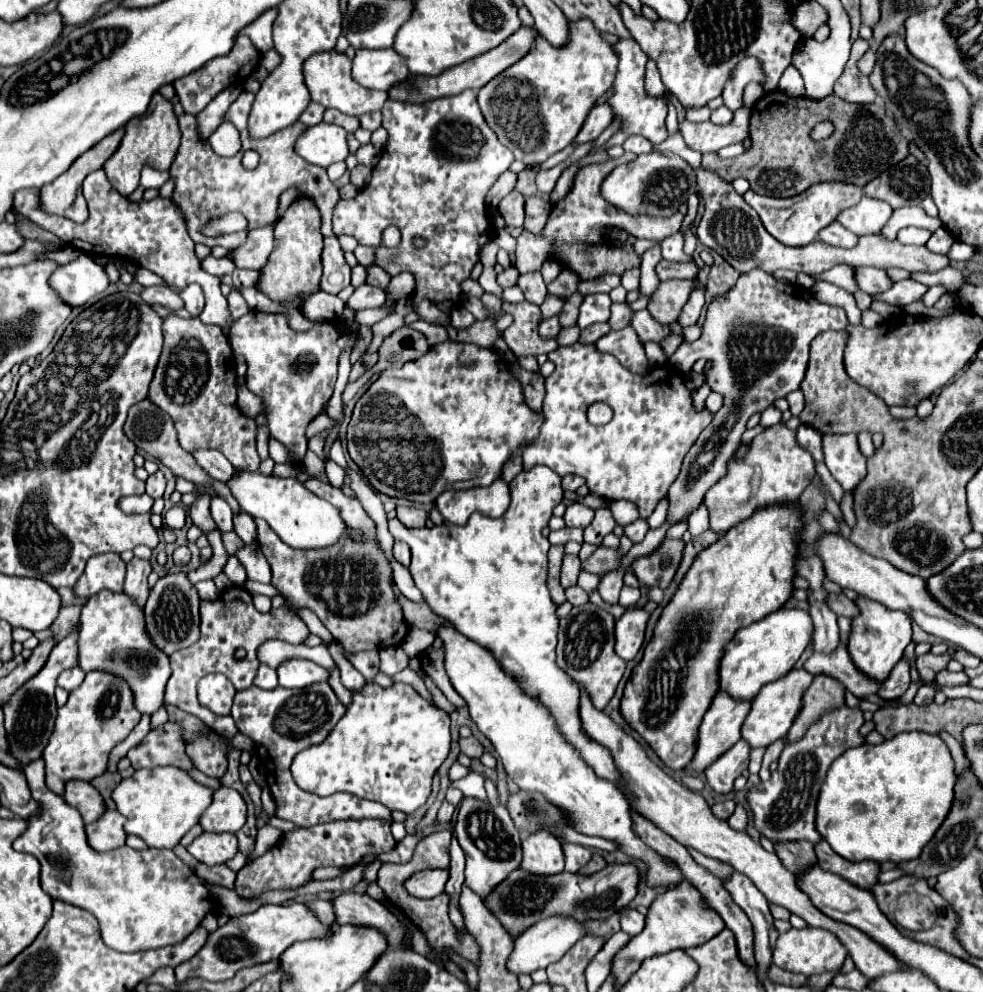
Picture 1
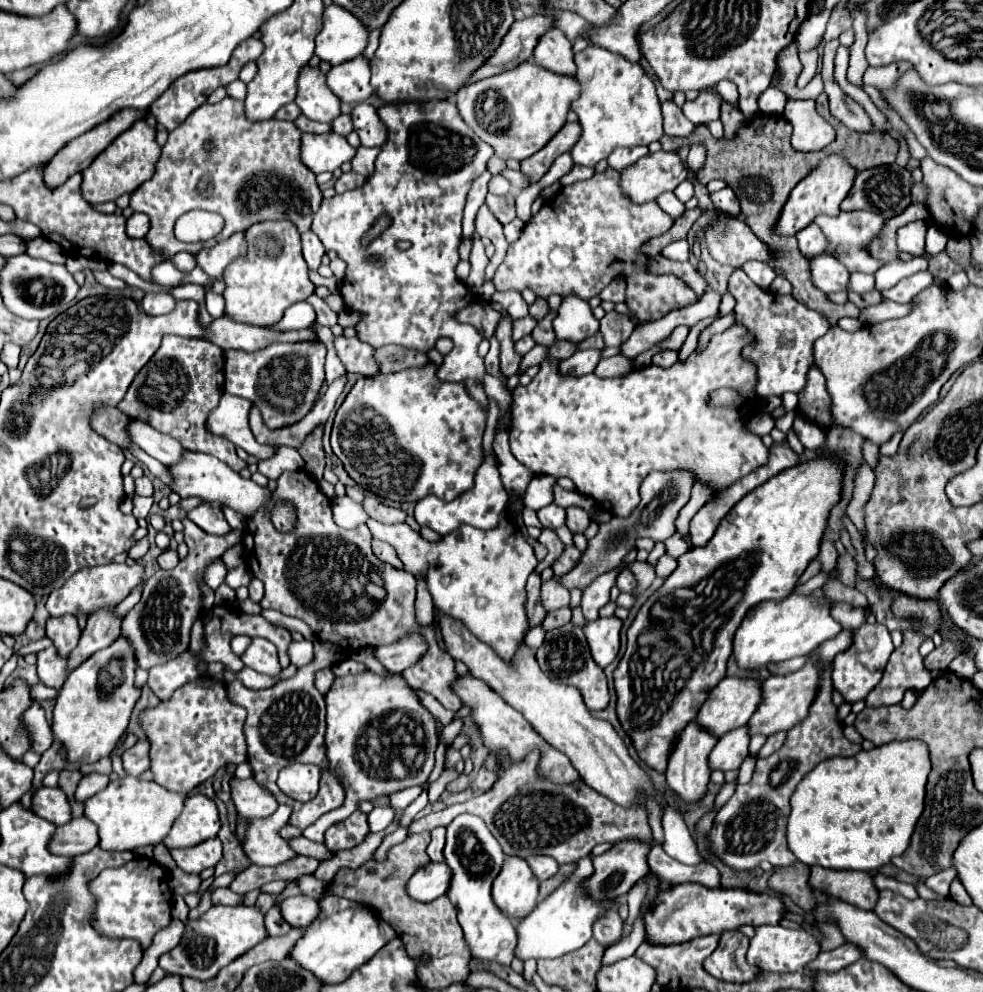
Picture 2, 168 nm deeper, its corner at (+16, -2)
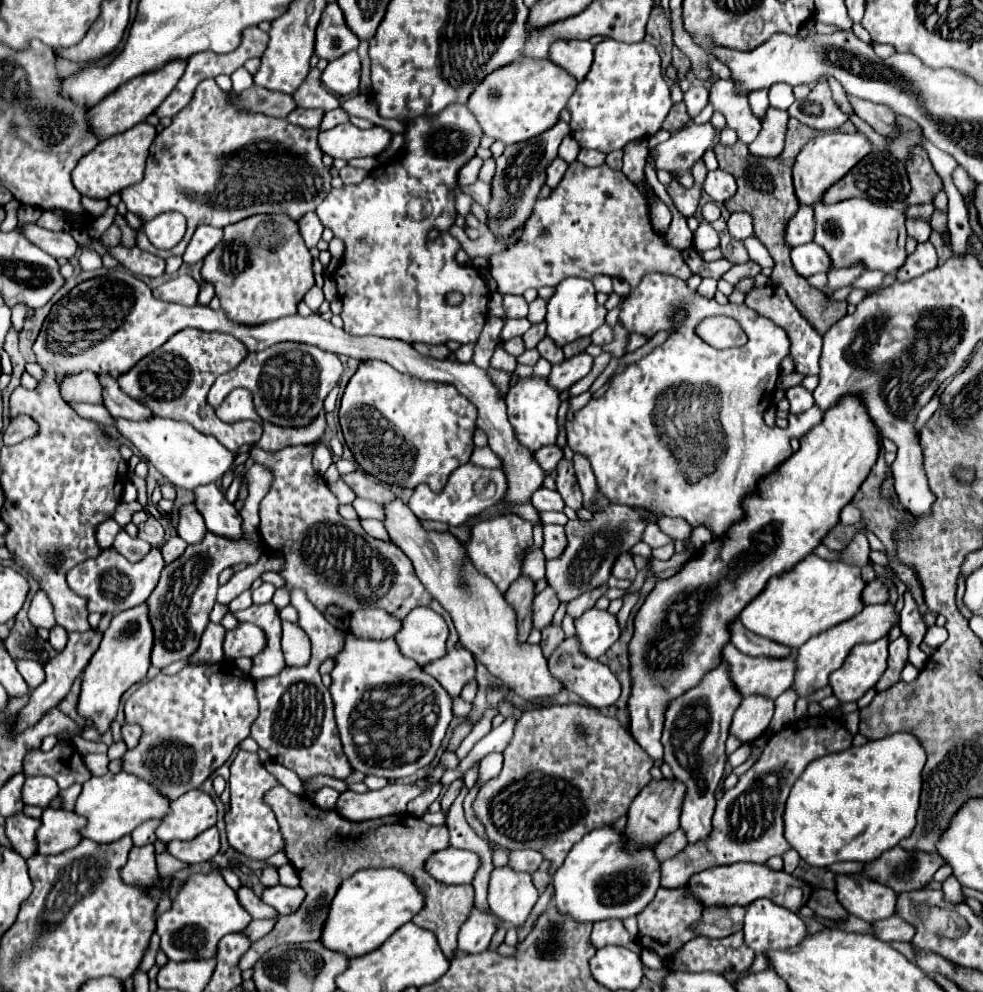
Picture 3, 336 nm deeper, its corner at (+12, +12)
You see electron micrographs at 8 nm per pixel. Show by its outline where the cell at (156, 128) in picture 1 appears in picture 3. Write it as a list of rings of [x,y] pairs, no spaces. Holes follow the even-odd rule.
[[[140,122],[122,134],[114,134],[108,140],[102,140],[92,152],[82,156],[72,172],[72,184],[82,196],[90,196],[96,200],[110,198],[120,190],[136,184],[144,176],[144,164],[148,158],[148,148],[156,138],[156,128]]]

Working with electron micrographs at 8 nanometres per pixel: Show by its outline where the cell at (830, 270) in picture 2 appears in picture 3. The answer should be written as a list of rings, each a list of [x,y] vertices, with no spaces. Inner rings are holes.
[[[814,242],[792,248],[790,260],[792,260],[792,268],[804,278],[816,272],[828,272],[828,254]]]

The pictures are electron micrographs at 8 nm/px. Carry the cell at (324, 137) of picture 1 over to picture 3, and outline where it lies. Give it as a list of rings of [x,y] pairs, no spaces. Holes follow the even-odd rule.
[[[352,122],[340,124],[328,132],[320,132],[318,136],[322,152],[342,160],[352,160],[362,156],[376,158],[378,154],[388,150],[390,140],[392,140],[392,132],[388,132],[382,126],[360,130]]]

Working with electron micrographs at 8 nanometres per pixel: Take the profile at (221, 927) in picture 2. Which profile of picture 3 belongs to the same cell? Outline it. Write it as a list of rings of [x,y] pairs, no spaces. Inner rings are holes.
[[[218,872],[190,874],[182,882],[170,910],[158,916],[156,932],[162,940],[160,948],[170,960],[204,960],[216,954],[216,944],[222,936],[244,930],[250,920],[252,918],[248,918],[248,912],[244,912],[244,908],[240,906],[234,890],[224,882]]]

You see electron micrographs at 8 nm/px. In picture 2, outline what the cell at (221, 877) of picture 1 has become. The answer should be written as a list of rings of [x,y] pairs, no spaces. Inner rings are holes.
[[[212,888],[212,902],[214,904],[228,904],[228,906],[236,906],[242,904],[242,896],[234,894],[230,888]]]

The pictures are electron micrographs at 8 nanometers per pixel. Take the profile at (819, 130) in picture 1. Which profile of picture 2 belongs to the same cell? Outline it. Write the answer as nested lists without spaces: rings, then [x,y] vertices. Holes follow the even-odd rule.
[[[788,100],[782,116],[794,126],[792,146],[800,152],[820,150],[836,136],[834,128],[816,112],[814,100]]]

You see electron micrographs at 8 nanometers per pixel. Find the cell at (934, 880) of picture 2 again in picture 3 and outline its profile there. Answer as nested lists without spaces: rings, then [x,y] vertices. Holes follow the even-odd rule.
[[[950,876],[942,884],[942,892],[944,892],[944,900],[950,904],[964,904],[966,898],[962,894],[962,886],[958,880],[954,880],[954,876]]]

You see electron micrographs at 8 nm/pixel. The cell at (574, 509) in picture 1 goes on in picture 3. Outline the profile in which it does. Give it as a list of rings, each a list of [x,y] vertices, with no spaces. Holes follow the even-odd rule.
[[[538,488],[532,496],[532,504],[538,512],[544,512],[544,510],[562,512],[562,508],[564,508],[564,502],[560,500],[560,494],[556,490],[548,490],[548,488]]]

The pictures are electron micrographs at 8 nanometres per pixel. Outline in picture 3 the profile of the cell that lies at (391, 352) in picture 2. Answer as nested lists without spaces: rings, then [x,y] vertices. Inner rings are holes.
[[[412,344],[420,354],[424,354],[424,356],[432,356],[432,358],[440,358],[440,360],[444,360],[444,358],[448,358],[452,352],[448,350],[448,346],[426,346],[426,344]]]

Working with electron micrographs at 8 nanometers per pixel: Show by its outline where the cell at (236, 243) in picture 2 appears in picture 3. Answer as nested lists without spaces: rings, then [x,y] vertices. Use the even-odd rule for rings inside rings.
[[[200,226],[196,228],[186,252],[184,252],[184,262],[186,264],[194,264],[204,260],[204,256],[222,240],[222,230],[220,228],[212,228],[212,226]]]

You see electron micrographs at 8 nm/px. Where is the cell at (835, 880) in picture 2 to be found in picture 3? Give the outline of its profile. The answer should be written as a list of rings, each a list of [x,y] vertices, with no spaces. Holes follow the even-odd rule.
[[[846,874],[836,876],[836,890],[840,896],[840,904],[844,904],[844,908],[848,908],[850,914],[854,914],[866,922],[884,920],[896,912],[896,892],[892,892],[890,888],[884,888],[882,884],[876,884],[872,880],[862,880],[862,876],[846,876]]]

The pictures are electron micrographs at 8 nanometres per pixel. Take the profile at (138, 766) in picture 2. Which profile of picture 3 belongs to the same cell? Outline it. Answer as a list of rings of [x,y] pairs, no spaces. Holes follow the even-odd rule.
[[[122,724],[122,740],[128,748],[134,748],[140,740],[140,726],[136,724]]]

